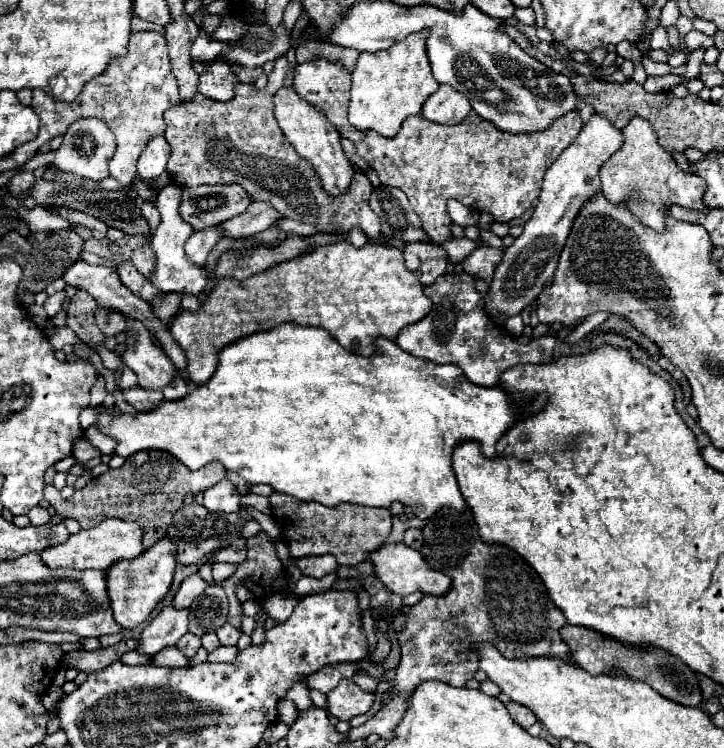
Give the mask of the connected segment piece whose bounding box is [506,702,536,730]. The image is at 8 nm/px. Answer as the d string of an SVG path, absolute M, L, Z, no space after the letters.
M508 702L506 708L508 708L512 720L514 720L516 724L520 724L524 730L528 730L528 728L536 722L536 716L532 714L532 710L528 710L526 706L522 706L522 704L518 704L518 702Z

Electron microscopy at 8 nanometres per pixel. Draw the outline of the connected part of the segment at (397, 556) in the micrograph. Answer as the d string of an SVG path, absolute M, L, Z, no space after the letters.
M390 542L380 546L378 550L368 554L370 562L374 564L374 574L376 578L380 578L388 588L392 588L392 592L398 592L400 596L408 596L416 590L426 592L426 594L434 594L440 596L450 588L448 576L444 576L442 572L436 572L432 568L428 568L428 564L424 562L424 558L420 556L418 550L406 546L404 542Z

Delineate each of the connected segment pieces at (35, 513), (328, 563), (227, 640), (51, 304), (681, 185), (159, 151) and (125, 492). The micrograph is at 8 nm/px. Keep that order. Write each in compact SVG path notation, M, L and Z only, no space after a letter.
M36 506L34 510L30 510L30 512L28 512L28 518L30 518L30 524L34 524L34 526L40 526L40 524L50 522L50 514L48 514L48 510L42 508L42 506Z
M324 554L324 556L306 556L306 558L300 558L296 564L302 570L302 574L312 576L312 578L322 578L326 574L336 574L336 570L338 570L336 558L328 556L328 554Z
M230 624L220 626L220 628L216 630L216 634L218 634L220 644L224 644L224 646L236 646L236 642L238 642L238 638L240 638L240 632L238 632L234 626L230 626Z
M60 290L60 292L56 292L54 296L50 296L50 298L44 302L44 310L46 310L46 314L48 314L50 318L56 316L56 314L62 310L62 302L64 302L64 298L66 298L66 292Z
M640 116L630 118L630 122L622 130L622 136L624 136L624 144L620 146L620 150L616 150L606 160L606 164L598 172L602 192L608 196L608 200L614 200L614 202L626 200L632 214L638 220L642 220L644 224L650 224L650 228L654 228L658 232L664 228L664 218L660 212L662 206L668 208L672 204L680 204L686 208L706 210L706 206L702 202L702 194L706 188L704 180L700 180L700 176L680 170L674 164L670 152L666 152L656 142L656 132L648 124L648 120L644 120Z
M152 136L146 144L144 152L138 158L138 174L142 180L158 178L166 172L166 162L170 156L170 146L164 136Z
M142 450L136 452L132 458L126 458L120 468L108 470L106 474L90 480L82 490L76 490L72 498L56 498L52 506L56 514L60 514L62 518L74 518L82 528L92 528L104 518L138 522L144 530L142 544L144 548L150 548L160 538L164 538L166 528L172 522L172 514L182 506L182 500L188 492L196 494L224 478L224 466L218 462L210 462L204 468L192 472L168 452Z

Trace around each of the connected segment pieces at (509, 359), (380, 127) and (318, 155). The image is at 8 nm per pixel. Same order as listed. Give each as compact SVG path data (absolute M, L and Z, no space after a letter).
M450 272L440 276L436 284L426 286L424 294L434 302L432 310L420 322L412 324L410 330L398 334L396 342L412 356L420 356L436 364L456 364L464 370L466 378L478 386L496 386L500 374L516 364L550 362L556 338L540 336L528 340L526 344L518 344L510 332L506 334L502 326L486 316L484 298L476 290L476 280L476 276L466 272Z
M428 30L414 32L388 50L362 52L352 72L352 96L348 120L358 130L376 130L382 136L396 136L400 124L410 114L420 114L424 100L438 90L426 56Z
M280 88L274 96L274 104L276 104L276 108L274 108L276 120L278 120L284 136L296 148L298 156L312 164L318 180L322 182L324 192L332 198L344 196L350 190L354 168L348 162L348 158L340 146L338 130L322 116L322 112L318 112L314 106L308 106L308 102L300 100L298 94L294 92L294 88Z

